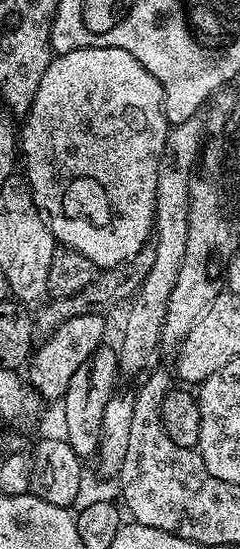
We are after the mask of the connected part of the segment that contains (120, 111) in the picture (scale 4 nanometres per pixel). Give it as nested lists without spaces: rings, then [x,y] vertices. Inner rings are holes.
[[[84,47],[81,50],[56,54],[42,76],[42,84],[23,122],[24,127],[19,127],[18,130],[18,150],[22,155],[22,162],[24,158],[23,173],[32,190],[32,198],[36,201],[36,209],[44,215],[48,228],[52,231],[52,237],[61,247],[77,250],[79,254],[86,256],[86,260],[90,260],[97,268],[123,267],[125,265],[123,262],[130,261],[147,242],[149,245],[154,234],[156,185],[170,129],[169,120],[164,115],[164,93],[158,80],[154,80],[154,76],[150,76],[150,72],[146,72],[146,68],[142,68],[142,64],[138,64],[138,60],[134,60],[134,56],[130,56],[130,52],[122,48]]]

